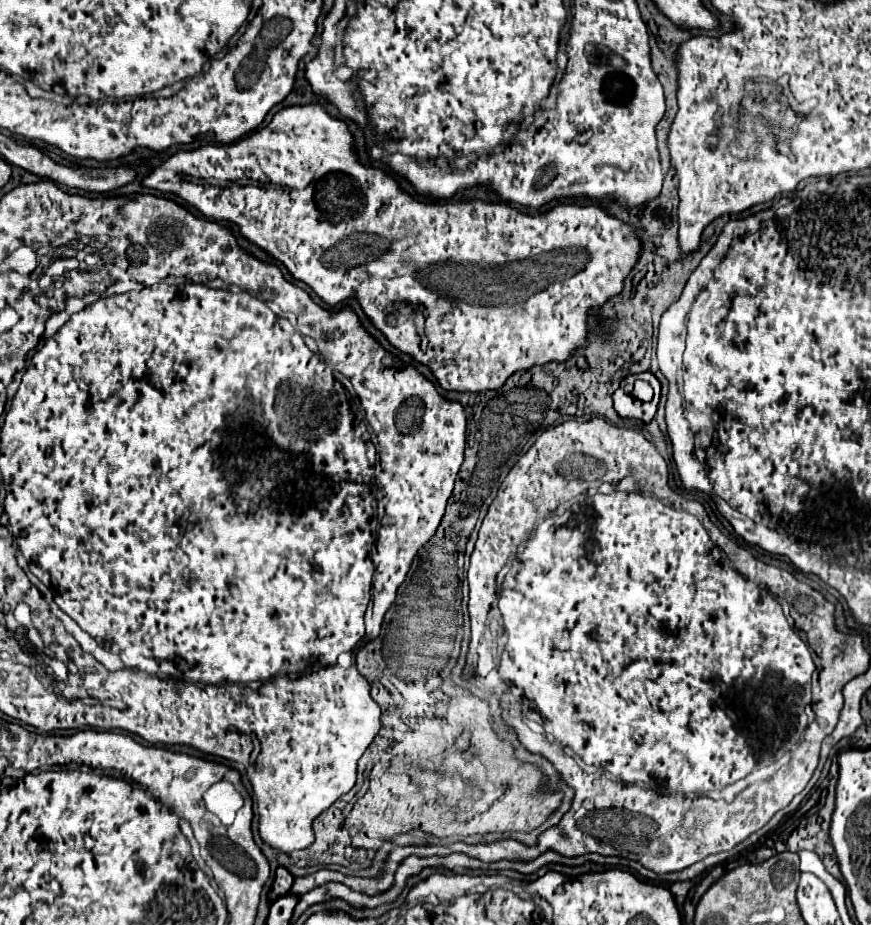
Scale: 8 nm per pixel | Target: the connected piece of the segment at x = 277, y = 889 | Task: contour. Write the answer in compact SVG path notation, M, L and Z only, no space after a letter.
M278 867L274 883L272 883L272 889L268 893L268 899L274 901L274 899L278 899L282 895L288 895L288 891L292 887L292 881L294 881L294 877L288 873L288 869L286 867Z

